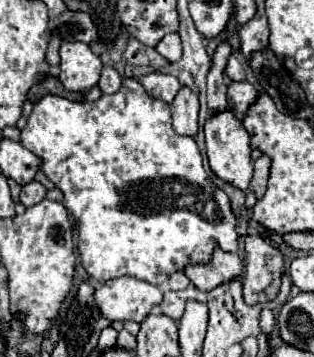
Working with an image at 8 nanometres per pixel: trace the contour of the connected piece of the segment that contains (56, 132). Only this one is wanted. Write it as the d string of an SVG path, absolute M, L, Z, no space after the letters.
M122 79L122 87L120 87L118 93L102 95L94 103L74 103L74 101L68 101L68 99L56 97L56 95L42 97L34 105L32 115L28 117L28 125L20 133L20 143L26 149L30 149L34 155L40 157L40 161L42 161L40 169L64 193L64 201L62 203L76 217L76 223L78 223L78 251L80 251L82 267L86 269L86 273L92 279L96 279L100 283L106 283L106 281L116 279L116 277L130 275L130 277L136 277L136 279L142 279L142 281L148 281L148 283L160 287L160 285L164 285L168 281L170 273L182 271L184 265L190 265L190 263L208 263L216 243L224 251L236 251L238 249L238 243L236 243L238 235L236 235L236 229L234 229L236 227L236 219L234 219L234 213L230 209L230 199L226 197L226 193L222 189L218 189L210 181L208 173L204 171L202 155L198 151L196 141L192 137L182 137L182 135L178 135L172 129L172 115L170 115L168 103L150 97L136 79Z

